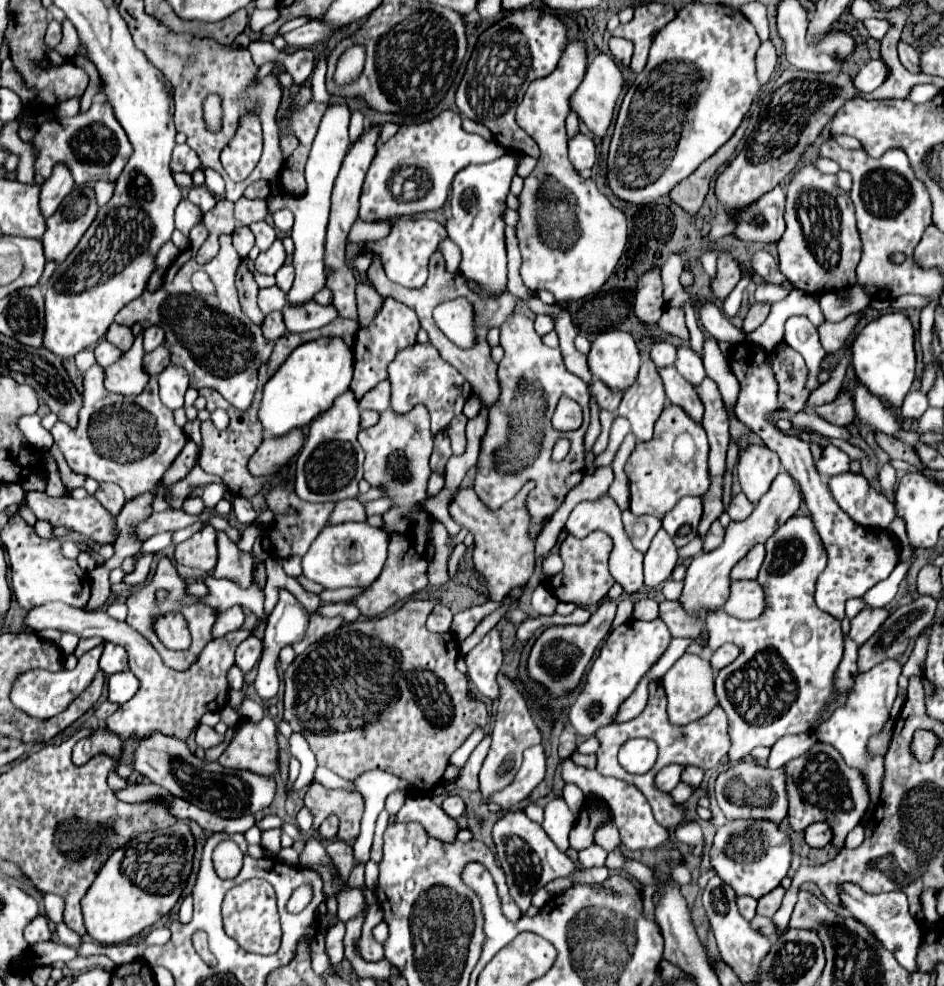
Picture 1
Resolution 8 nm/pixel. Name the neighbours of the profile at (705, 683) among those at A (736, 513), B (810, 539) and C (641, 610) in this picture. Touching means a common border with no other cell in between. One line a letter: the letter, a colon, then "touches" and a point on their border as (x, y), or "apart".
A: apart
B: touches (714, 690)
C: apart

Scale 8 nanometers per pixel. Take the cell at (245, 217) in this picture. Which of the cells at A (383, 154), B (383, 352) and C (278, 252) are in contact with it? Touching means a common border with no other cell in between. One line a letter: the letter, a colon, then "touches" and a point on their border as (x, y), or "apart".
A: apart
B: apart
C: apart

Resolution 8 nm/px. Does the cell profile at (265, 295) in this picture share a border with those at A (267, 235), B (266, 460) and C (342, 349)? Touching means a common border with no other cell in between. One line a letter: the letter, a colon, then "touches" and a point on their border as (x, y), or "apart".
A: apart
B: apart
C: apart

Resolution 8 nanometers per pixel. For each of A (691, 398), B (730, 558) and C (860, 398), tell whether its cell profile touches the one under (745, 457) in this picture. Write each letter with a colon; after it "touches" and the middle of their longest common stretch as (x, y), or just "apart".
A: apart
B: touches (769, 487)
C: apart

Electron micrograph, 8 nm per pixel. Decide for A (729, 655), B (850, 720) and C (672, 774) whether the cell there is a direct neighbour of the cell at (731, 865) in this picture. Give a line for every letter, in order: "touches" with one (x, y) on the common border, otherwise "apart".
A: apart
B: apart
C: apart

